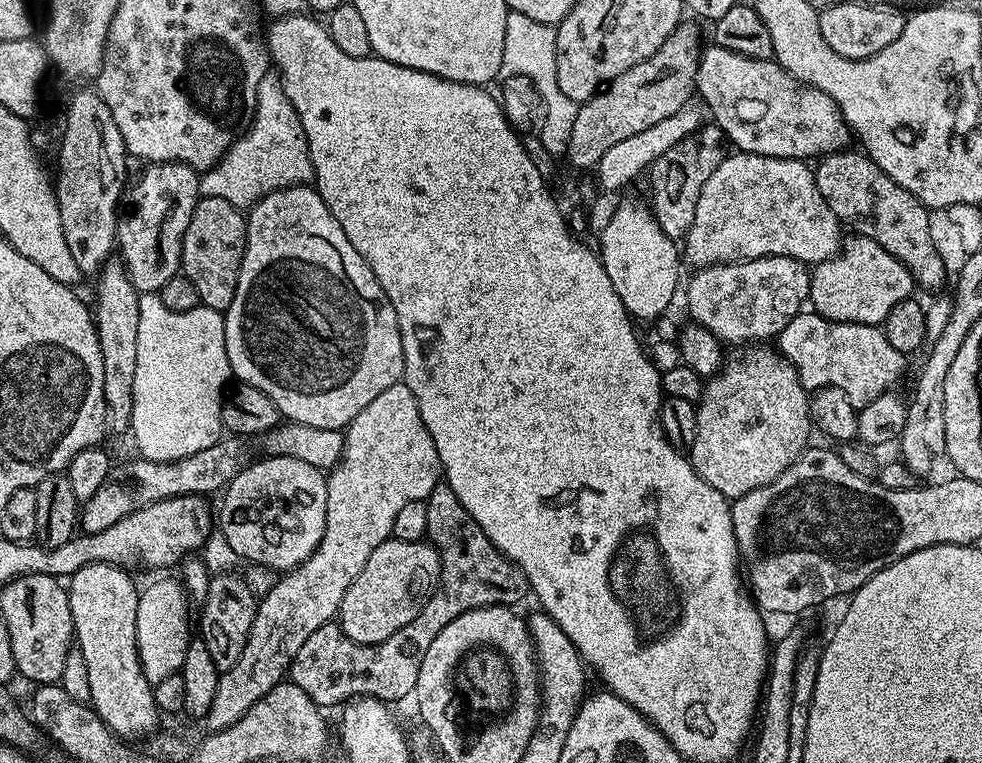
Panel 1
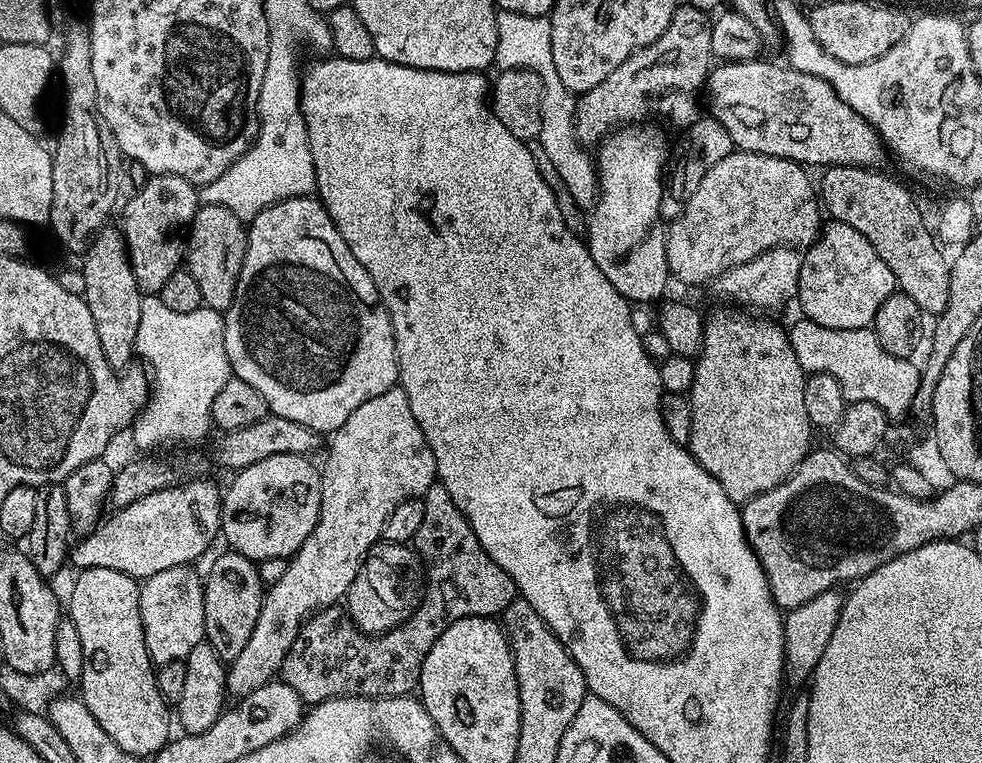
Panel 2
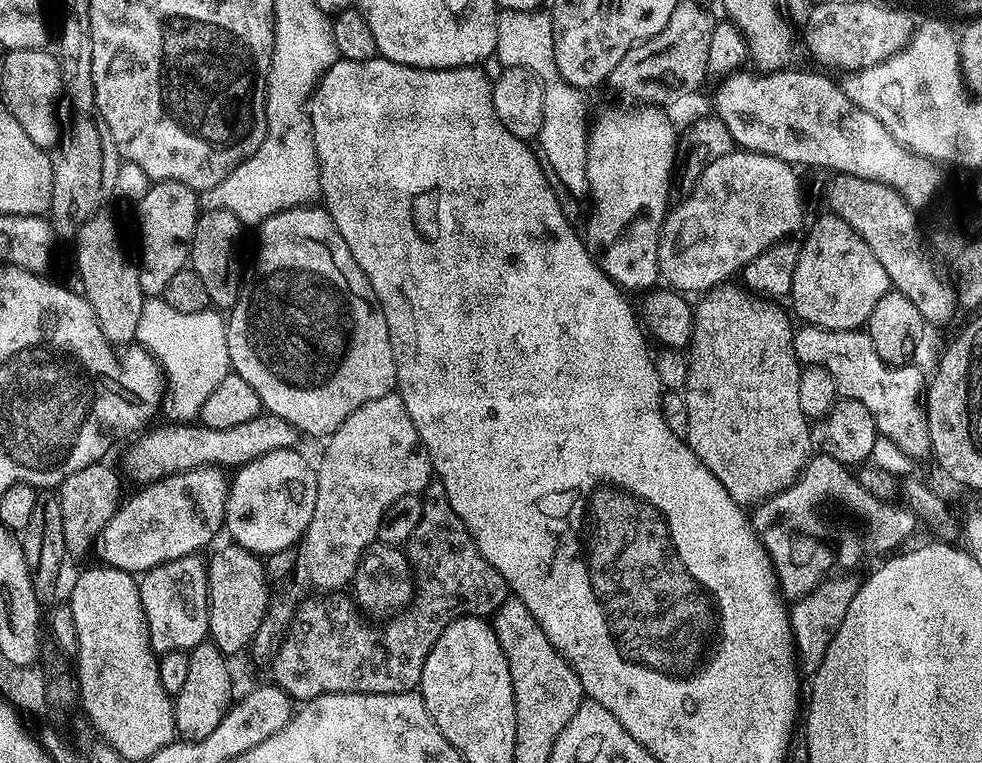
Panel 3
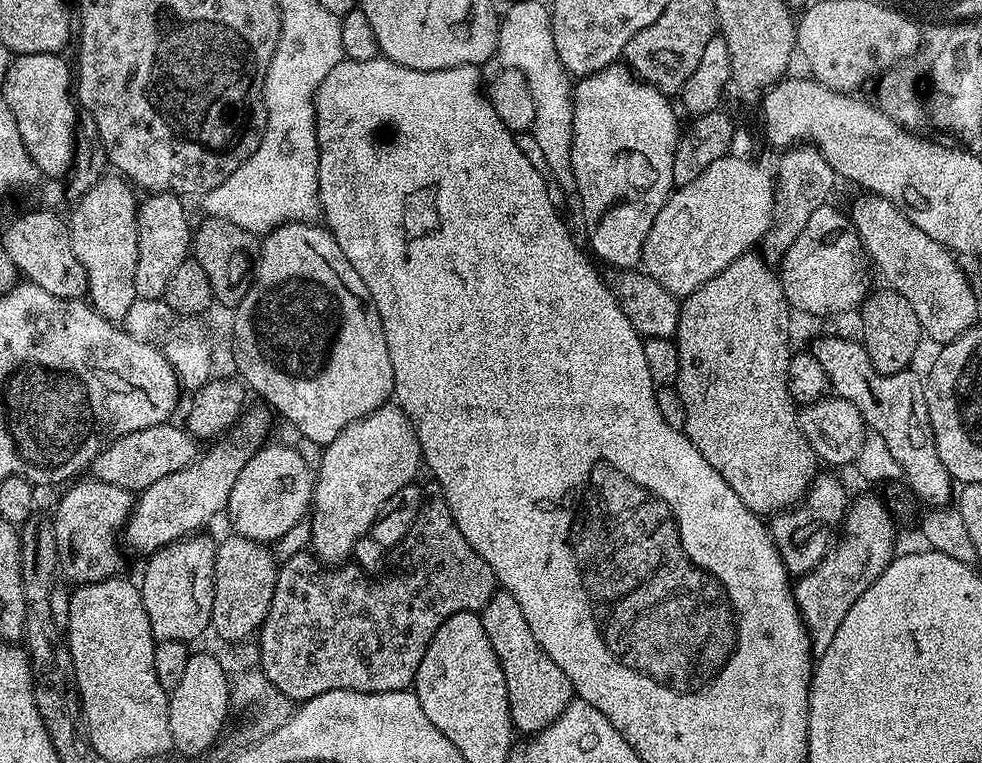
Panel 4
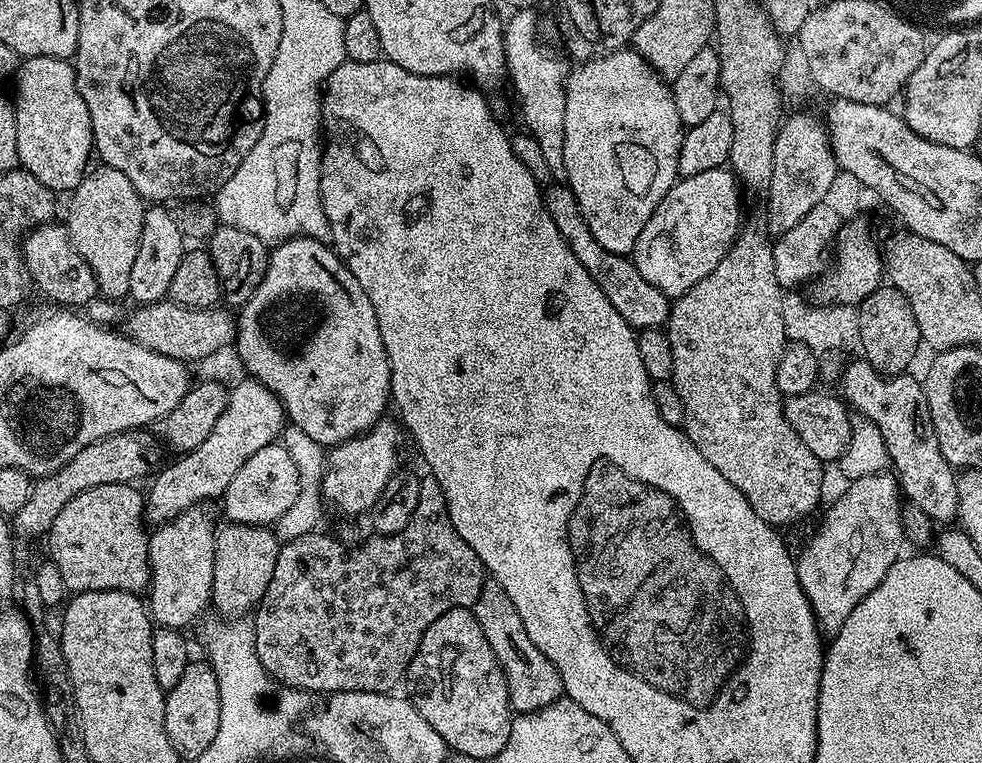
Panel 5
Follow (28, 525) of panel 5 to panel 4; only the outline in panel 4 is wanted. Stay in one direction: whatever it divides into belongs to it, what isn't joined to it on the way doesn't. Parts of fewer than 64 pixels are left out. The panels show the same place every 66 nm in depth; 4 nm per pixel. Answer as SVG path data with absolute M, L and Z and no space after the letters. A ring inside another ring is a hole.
M176 422L159 424L158 426L146 426L146 430L134 430L134 434L126 434L113 440L107 448L99 452L93 458L90 465L90 476L93 480L110 482L110 486L122 486L122 490L139 494L154 486L154 482L166 478L166 474L174 474L174 470L182 470L191 464L198 455L198 441L196 437L188 433L187 427L176 425Z

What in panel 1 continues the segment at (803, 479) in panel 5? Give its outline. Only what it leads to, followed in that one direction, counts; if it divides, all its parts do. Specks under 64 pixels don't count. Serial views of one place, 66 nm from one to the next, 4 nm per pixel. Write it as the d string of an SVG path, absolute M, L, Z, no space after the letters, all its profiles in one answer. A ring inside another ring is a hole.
M764 342L737 347L733 351L736 353L729 360L727 357L720 371L705 383L704 394L696 405L698 431L690 450L692 465L706 483L729 501L778 479L809 447L808 435L814 432L809 416L809 389L802 386L795 366L775 347L768 347L772 346Z

